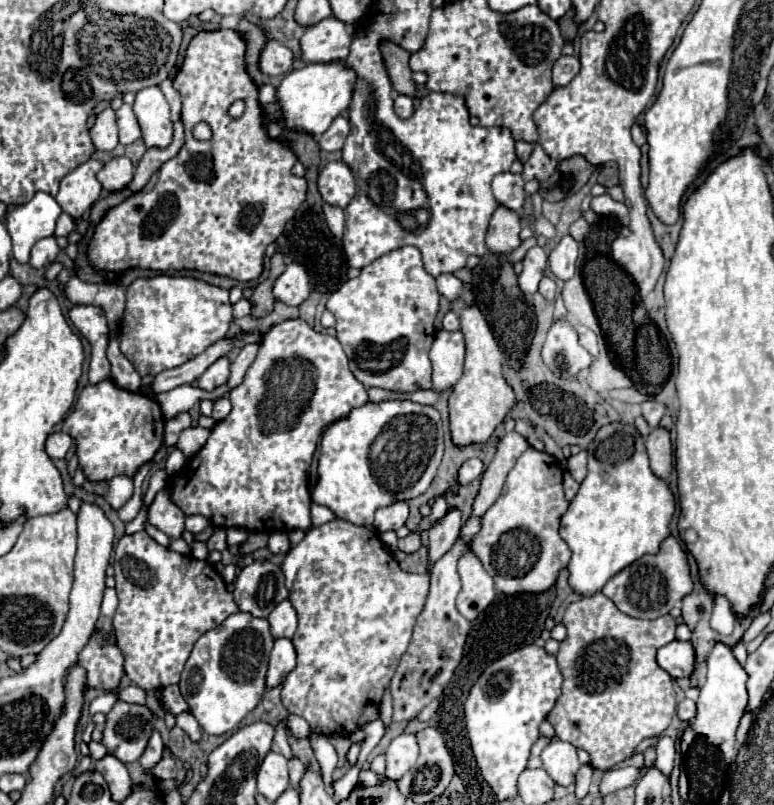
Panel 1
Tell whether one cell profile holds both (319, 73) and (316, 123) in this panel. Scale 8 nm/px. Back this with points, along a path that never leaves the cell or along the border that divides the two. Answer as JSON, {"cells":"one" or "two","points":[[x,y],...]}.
{"cells":"one","points":[[317,98]]}

